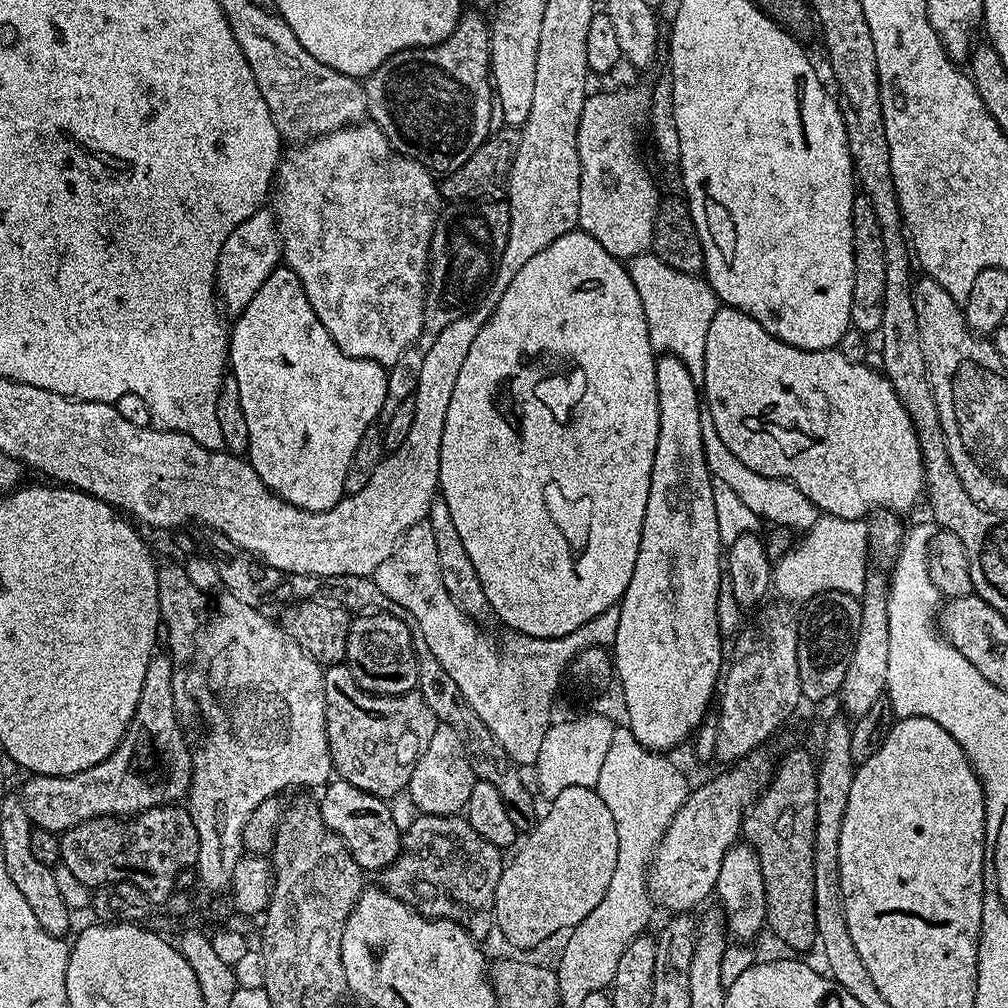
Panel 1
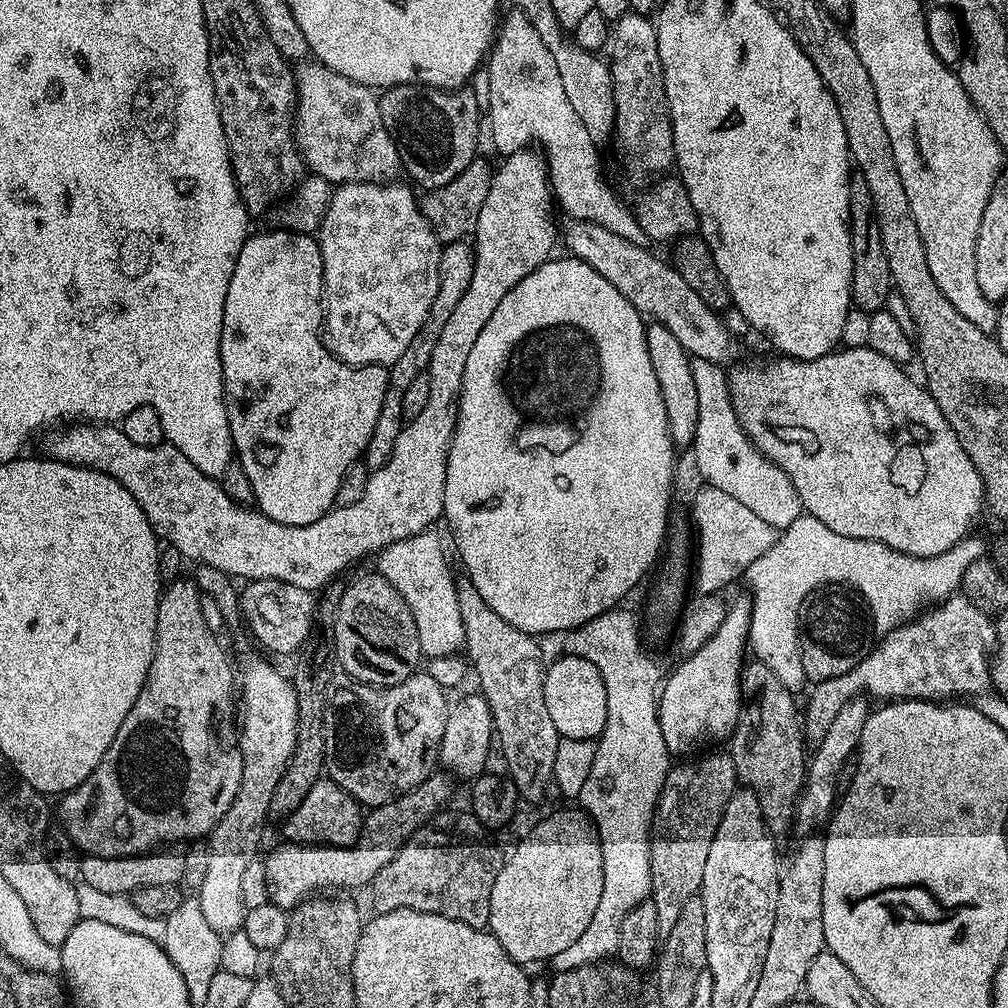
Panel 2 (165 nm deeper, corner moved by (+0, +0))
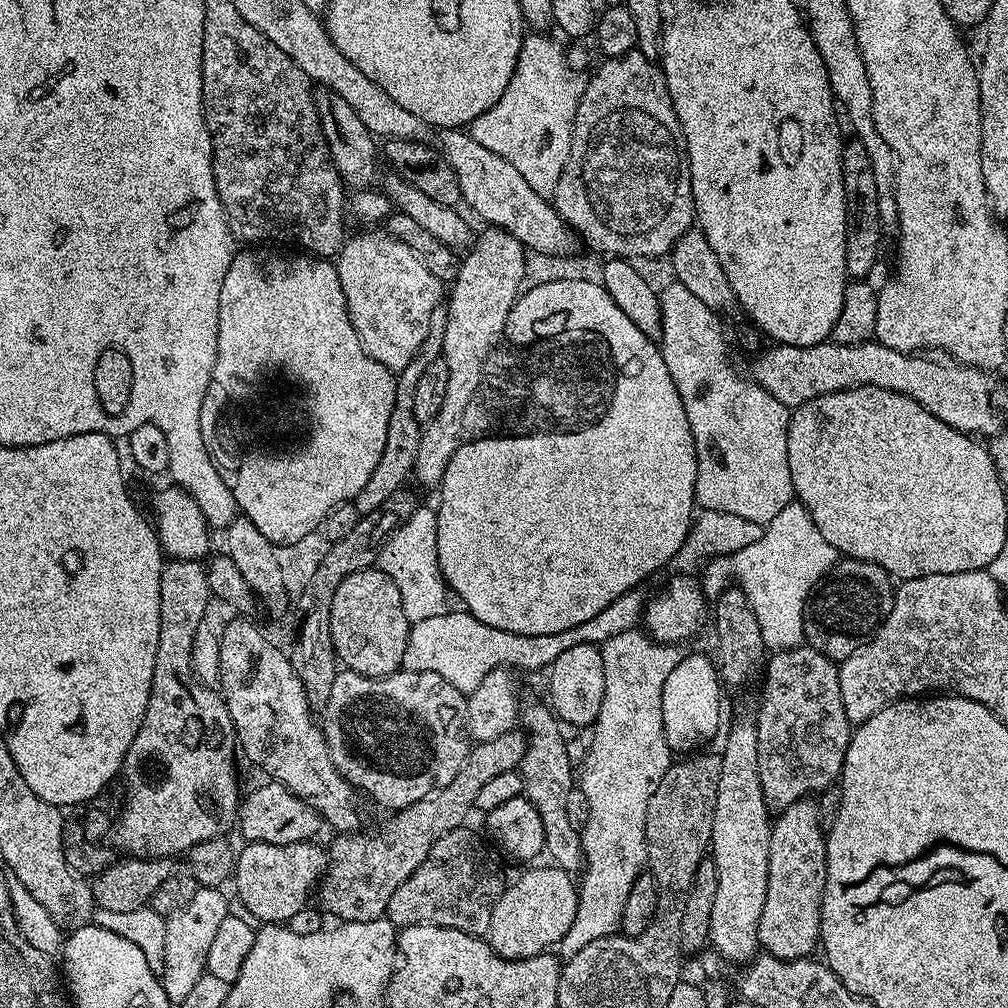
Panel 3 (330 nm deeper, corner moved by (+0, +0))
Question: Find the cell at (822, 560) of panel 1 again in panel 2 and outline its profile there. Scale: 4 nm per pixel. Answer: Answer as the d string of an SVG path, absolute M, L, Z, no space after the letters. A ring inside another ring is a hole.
M802 514L781 531L774 546L745 572L753 608L751 653L754 652L785 691L796 694L806 684L800 648L800 608L814 589L839 584L859 592L868 607L873 631L885 636L919 613L928 596L955 593L966 567L981 559L987 553L985 550L985 542L976 534L970 534L940 555L918 558L873 539L837 534L813 516Z

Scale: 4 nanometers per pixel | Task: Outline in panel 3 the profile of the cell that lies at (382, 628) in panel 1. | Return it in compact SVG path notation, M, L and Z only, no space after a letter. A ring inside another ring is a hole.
M373 566L349 574L334 590L334 602L330 610L332 641L337 661L349 672L363 676L388 676L392 672L401 671L404 651L408 645L409 627L410 621L406 618L402 594L398 594L398 586L394 586L392 579L381 572L379 567Z

